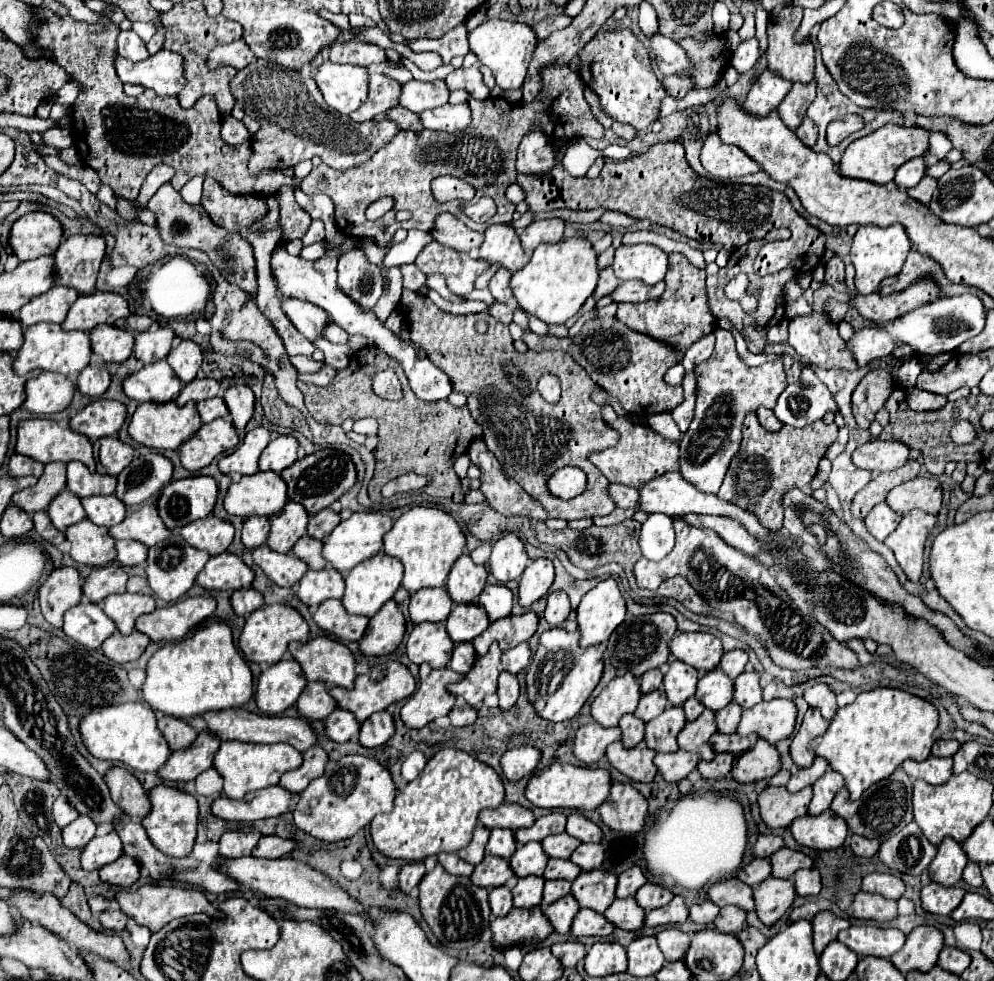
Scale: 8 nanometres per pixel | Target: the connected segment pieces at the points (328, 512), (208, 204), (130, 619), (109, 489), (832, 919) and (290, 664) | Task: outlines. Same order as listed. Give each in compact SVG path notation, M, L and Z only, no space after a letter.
M325 508L323 512L317 512L315 516L311 516L307 534L315 540L325 540L337 524L339 524L339 516L331 508Z
M205 178L203 182L201 206L211 216L213 224L241 236L247 236L247 228L267 212L261 194L233 196L227 190L217 190L217 182L213 178Z
M115 594L103 600L103 612L117 624L121 634L131 634L135 630L135 620L141 614L155 610L155 600L145 594Z
M69 462L67 464L67 490L79 498L95 496L95 494L113 494L117 480L105 474L91 474L85 464Z
M819 912L813 920L813 936L815 936L815 952L821 954L823 948L837 938L837 934L849 928L849 920L835 916L833 912Z
M283 658L281 662L261 672L255 690L257 708L267 716L281 714L295 704L303 688L305 688L305 678L301 666L291 658L287 660Z

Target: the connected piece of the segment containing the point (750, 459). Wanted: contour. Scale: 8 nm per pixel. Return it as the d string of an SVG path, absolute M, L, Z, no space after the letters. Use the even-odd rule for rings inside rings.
M747 412L743 420L743 442L741 450L733 456L727 476L721 484L719 498L727 500L757 516L763 528L779 532L783 528L783 496L791 488L799 488L805 494L813 494L811 480L817 474L817 464L823 458L825 448L837 440L837 426L825 426L823 420L813 422L805 428L783 426L781 432L767 432L755 412ZM747 436L747 444L745 444Z

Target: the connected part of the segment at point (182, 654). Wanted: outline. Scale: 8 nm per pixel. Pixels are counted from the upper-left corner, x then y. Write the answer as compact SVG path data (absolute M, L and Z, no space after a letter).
M213 622L179 642L165 644L151 656L141 696L149 708L187 720L207 710L239 708L253 696L253 676L233 644L231 628L225 622Z

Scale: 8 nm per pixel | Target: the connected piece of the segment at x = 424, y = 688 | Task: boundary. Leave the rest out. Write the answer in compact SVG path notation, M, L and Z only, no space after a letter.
M429 664L419 666L419 686L415 694L401 708L401 720L407 728L423 728L437 716L449 714L455 704L455 696L447 692L449 682L463 680L461 674L451 668L431 670Z

